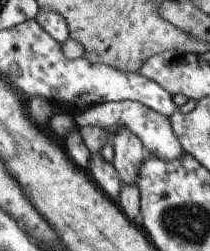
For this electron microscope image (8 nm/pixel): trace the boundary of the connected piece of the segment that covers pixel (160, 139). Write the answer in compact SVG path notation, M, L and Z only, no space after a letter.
M138 101L104 102L89 109L84 109L84 111L74 112L72 116L77 126L98 125L102 129L108 129L111 135L114 129L118 129L122 125L122 127L130 129L130 133L140 139L140 143L144 145L144 150L147 153L156 155L164 161L174 161L174 159L180 159L184 155L184 150L180 147L180 141L176 141L176 135L172 133L169 119Z

